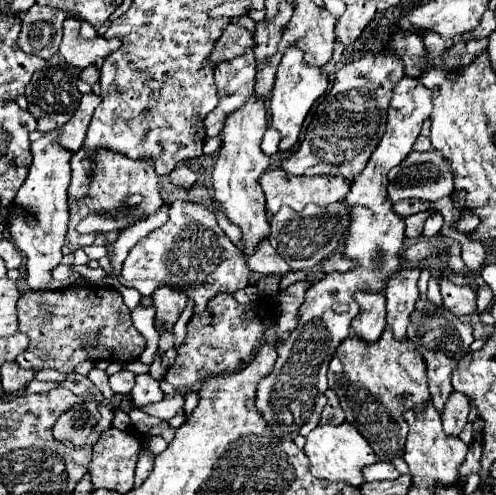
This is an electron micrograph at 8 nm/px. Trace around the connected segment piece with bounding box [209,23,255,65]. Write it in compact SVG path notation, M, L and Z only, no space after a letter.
M229 23L223 31L223 35L215 41L209 61L211 61L211 65L217 65L221 61L231 59L231 55L243 55L243 51L253 45L255 45L255 41L249 30L239 24Z

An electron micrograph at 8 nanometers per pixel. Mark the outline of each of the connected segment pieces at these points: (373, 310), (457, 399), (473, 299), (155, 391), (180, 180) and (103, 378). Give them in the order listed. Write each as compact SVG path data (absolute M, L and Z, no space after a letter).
M359 293L355 295L355 301L361 307L359 315L351 323L355 335L359 335L365 343L377 343L385 329L385 295Z
M453 391L451 399L447 401L447 407L443 409L443 431L447 431L447 435L459 437L463 427L467 425L467 415L469 415L469 397L463 393Z
M441 279L439 287L445 309L449 309L453 315L463 317L477 313L477 293L471 287L457 287L449 279Z
M143 373L143 375L137 375L135 377L137 383L131 391L131 399L135 403L135 407L145 407L145 405L151 405L151 403L159 403L163 401L163 391L159 387L159 381L153 379L149 373Z
M187 166L174 169L169 175L169 182L177 187L189 188L196 182L197 173Z
M93 369L89 375L87 375L91 381L93 381L93 385L103 393L103 397L105 399L113 399L115 397L115 393L113 393L113 389L109 387L109 375L105 373L105 371L101 371L101 369Z

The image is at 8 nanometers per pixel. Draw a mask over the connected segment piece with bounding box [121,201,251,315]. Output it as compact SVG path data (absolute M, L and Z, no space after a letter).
M173 201L169 205L169 221L143 237L129 251L121 269L121 277L127 281L153 279L183 291L195 303L193 313L197 315L205 311L207 303L217 293L233 293L247 287L249 275L251 269L247 267L243 253L219 229L215 215L189 201Z

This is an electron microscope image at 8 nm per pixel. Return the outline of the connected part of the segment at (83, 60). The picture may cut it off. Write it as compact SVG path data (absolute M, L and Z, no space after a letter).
M65 19L63 23L63 41L59 45L59 55L71 63L73 67L85 69L95 63L97 57L107 57L115 49L118 49L121 41L117 38L103 39L98 36L93 41L85 41L79 37L79 21L77 19Z

